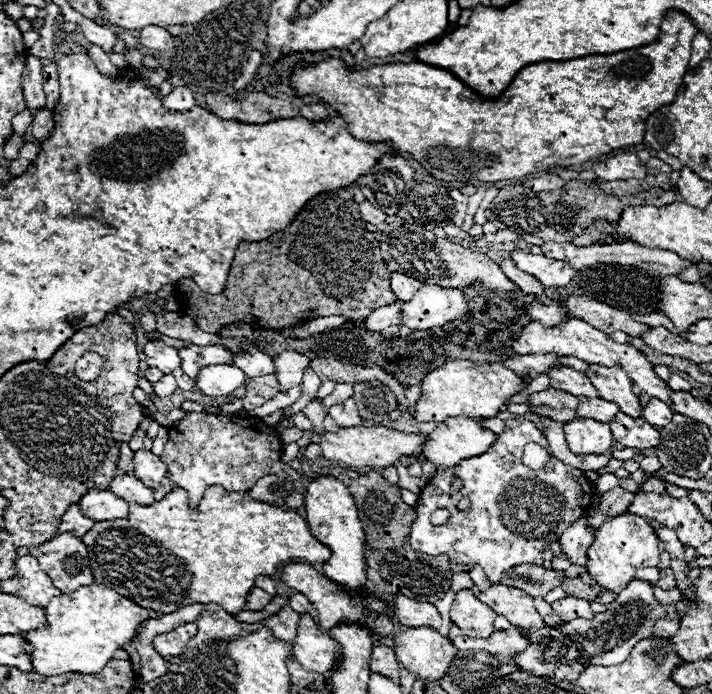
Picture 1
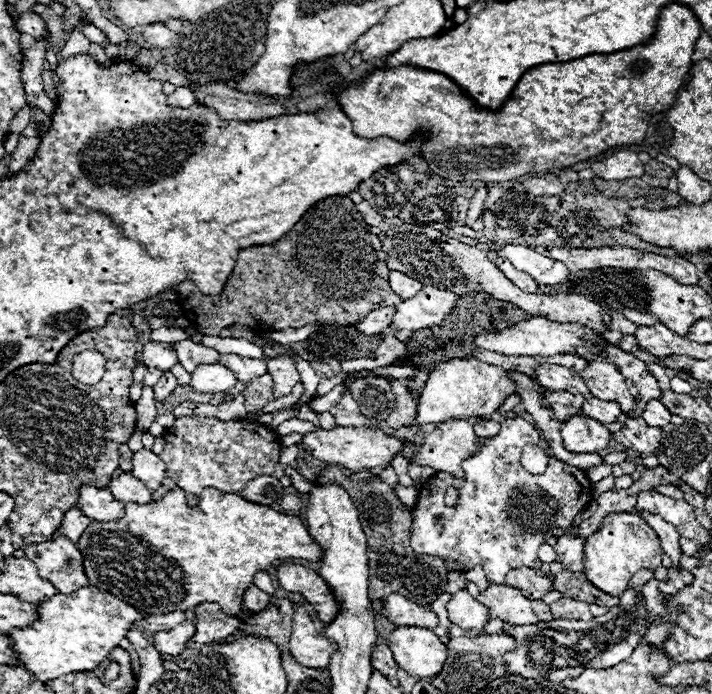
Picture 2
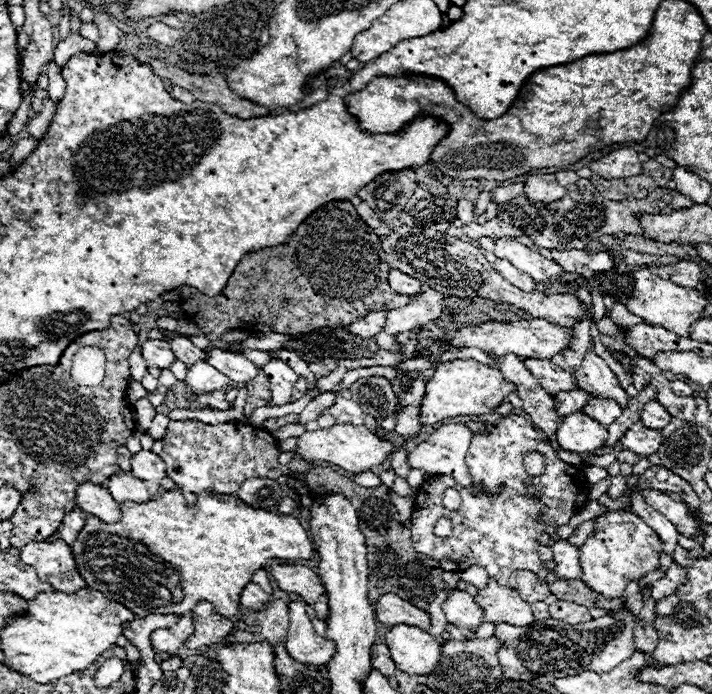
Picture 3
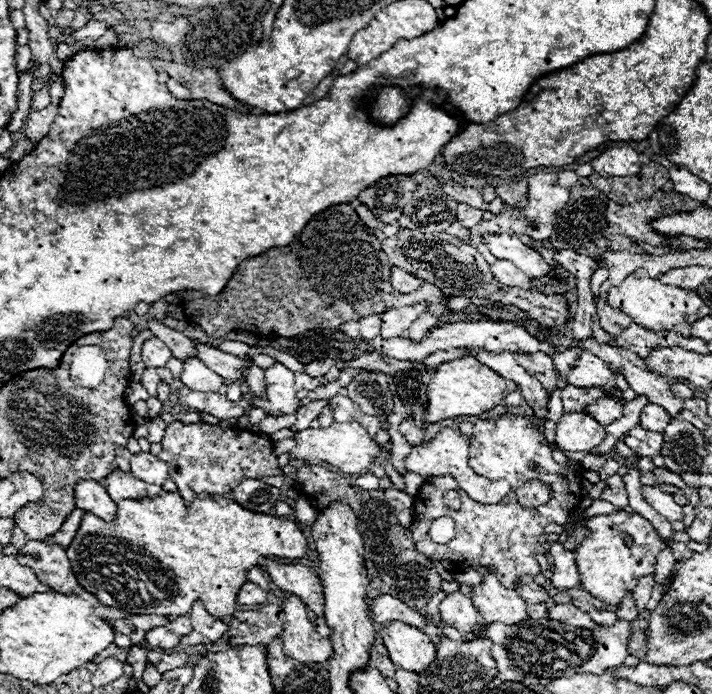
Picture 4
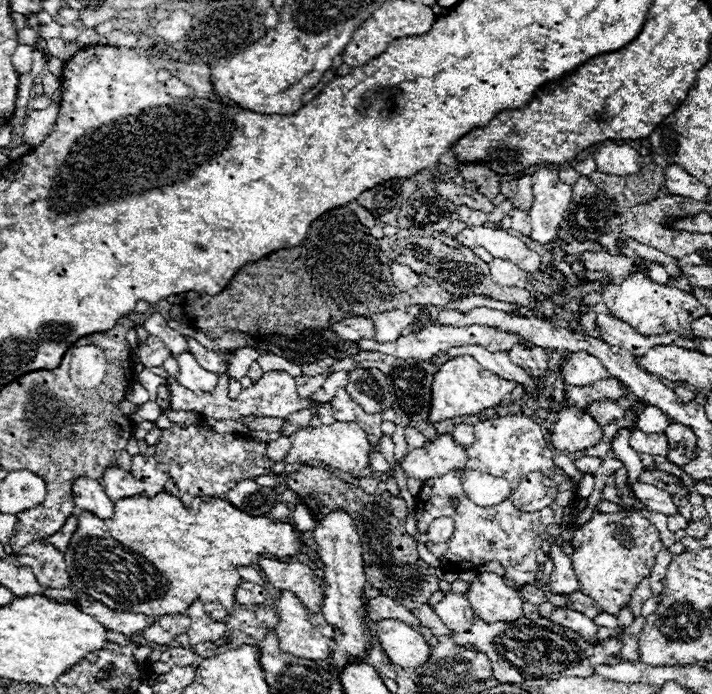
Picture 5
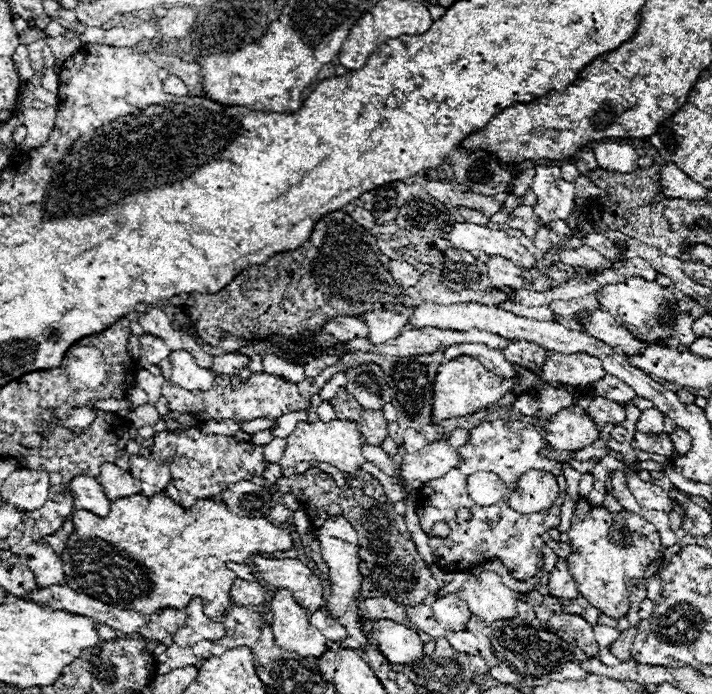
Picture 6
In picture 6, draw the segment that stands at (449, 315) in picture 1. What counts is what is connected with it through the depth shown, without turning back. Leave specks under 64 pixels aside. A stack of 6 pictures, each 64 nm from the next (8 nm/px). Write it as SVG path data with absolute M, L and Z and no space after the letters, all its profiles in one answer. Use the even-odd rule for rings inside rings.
M406 308L404 312L388 312L388 310L374 310L372 314L364 314L364 320L368 322L368 338L374 344L384 344L396 336L400 336L402 328L410 324L414 308Z

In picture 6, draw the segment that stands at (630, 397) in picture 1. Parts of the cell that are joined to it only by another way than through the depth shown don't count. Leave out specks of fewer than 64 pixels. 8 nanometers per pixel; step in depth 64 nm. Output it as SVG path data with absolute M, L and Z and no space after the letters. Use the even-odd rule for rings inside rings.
M552 352L542 370L536 372L544 382L560 382L564 386L588 386L606 376L602 362L590 354L556 354Z

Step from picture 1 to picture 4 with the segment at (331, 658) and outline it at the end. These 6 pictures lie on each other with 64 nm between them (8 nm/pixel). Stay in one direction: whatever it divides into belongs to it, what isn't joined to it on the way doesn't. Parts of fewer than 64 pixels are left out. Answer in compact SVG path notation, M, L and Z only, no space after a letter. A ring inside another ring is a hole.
M288 594L282 608L286 612L284 632L280 636L284 654L300 662L326 662L334 654L332 642L312 628L306 604L298 596Z

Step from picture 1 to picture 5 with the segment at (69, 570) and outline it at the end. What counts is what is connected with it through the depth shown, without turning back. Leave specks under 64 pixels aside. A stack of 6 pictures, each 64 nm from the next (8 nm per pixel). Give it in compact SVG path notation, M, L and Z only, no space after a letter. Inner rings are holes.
M30 542L16 554L16 558L20 564L28 566L36 574L36 580L42 586L46 588L70 588L72 586L70 574L66 570L64 554L56 546L44 544L44 542Z

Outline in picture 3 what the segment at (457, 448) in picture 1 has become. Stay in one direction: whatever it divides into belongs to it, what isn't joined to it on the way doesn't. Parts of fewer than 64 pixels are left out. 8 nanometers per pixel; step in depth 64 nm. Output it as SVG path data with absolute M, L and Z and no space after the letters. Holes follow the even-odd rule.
M458 422L440 426L428 436L426 442L414 446L414 450L408 454L408 466L430 474L446 474L458 484L470 486L472 478L468 468L462 468L470 442L472 430L466 424Z

